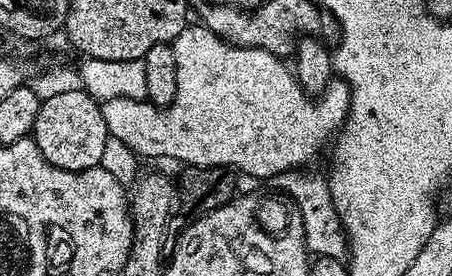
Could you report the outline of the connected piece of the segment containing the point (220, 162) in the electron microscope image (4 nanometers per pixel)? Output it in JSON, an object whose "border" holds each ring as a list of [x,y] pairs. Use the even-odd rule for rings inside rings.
{"border":[[[188,24],[173,43],[175,47],[175,59],[177,60],[177,92],[171,105],[158,107],[150,100],[140,100],[138,98],[112,98],[102,103],[103,115],[107,132],[111,138],[121,140],[133,153],[138,154],[140,159],[147,158],[176,158],[187,166],[225,166],[239,170],[244,170],[247,174],[252,174],[255,178],[271,178],[274,174],[283,174],[286,170],[291,170],[294,166],[303,166],[323,145],[326,147],[332,141],[333,135],[342,126],[347,116],[347,104],[350,101],[346,82],[333,80],[322,94],[314,98],[306,94],[299,87],[299,81],[295,79],[294,73],[290,69],[283,67],[284,63],[275,54],[269,54],[264,50],[254,50],[252,46],[237,46],[215,35],[212,30],[208,30],[202,24]]]}

